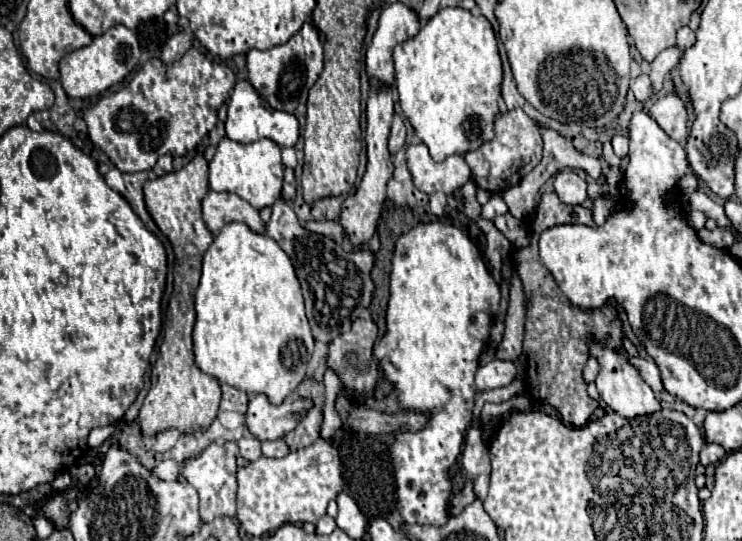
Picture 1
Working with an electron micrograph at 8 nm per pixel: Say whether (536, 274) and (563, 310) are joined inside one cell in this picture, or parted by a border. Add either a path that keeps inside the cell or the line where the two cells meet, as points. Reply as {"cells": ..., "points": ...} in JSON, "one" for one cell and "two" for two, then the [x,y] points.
{"cells":"one","points":[[538,298]]}

